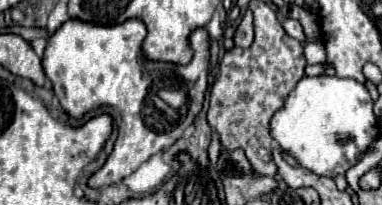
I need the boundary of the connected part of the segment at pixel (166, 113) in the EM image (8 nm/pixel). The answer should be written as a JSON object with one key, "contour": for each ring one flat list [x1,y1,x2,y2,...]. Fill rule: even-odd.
{"contour":[[70,19,54,35,50,35,48,47,44,51,42,67,46,71,46,77,52,81,54,95,58,97,66,115,78,119,98,107,110,105,122,117,118,137,110,155,110,163,104,163,104,167,98,169,88,179,88,187,98,189,120,183,130,173,134,173,144,161,168,149,172,143,176,143,202,111,202,101,206,95,208,53,210,53,206,29,196,29,190,35,190,47,196,59,196,61,192,59,196,67,190,73,194,75,194,71,202,67,202,61,198,61,200,46,206,61,204,63,206,67,200,79,196,81,184,79,182,69,178,65,148,61,142,53,144,37,146,37,146,27,140,19,130,19,114,27,102,27],[160,91,182,91,186,93,186,103,180,109,172,109,170,105,156,105,156,97]]}

